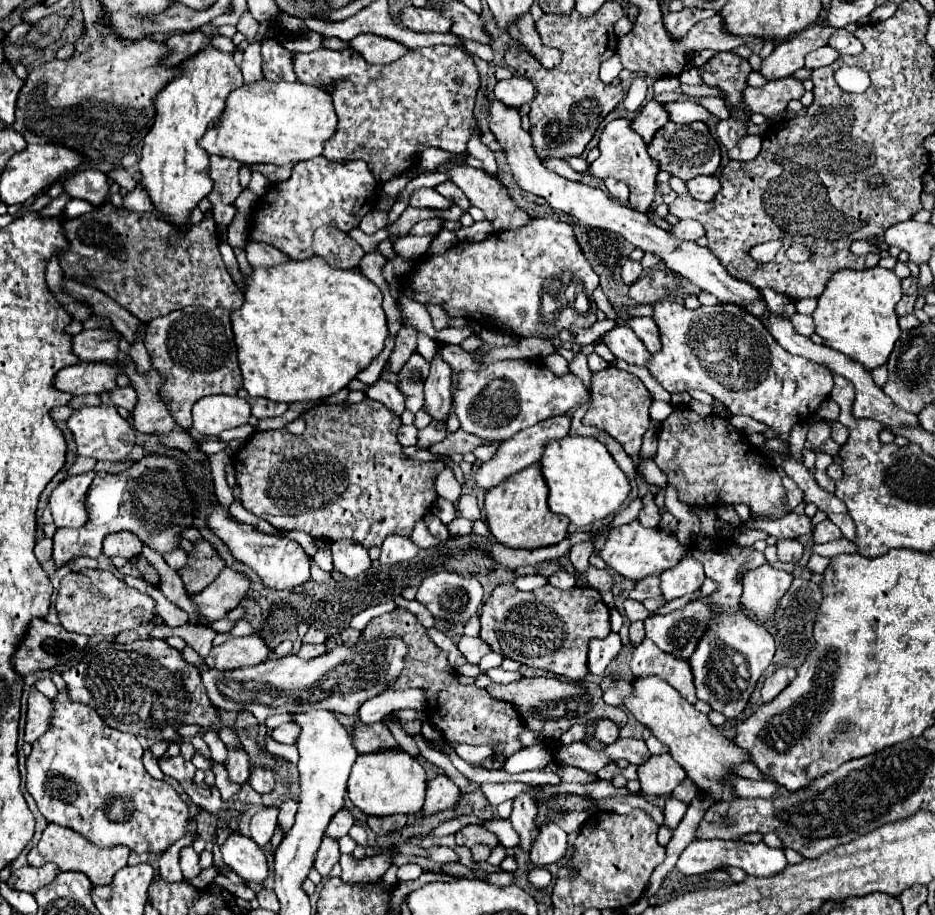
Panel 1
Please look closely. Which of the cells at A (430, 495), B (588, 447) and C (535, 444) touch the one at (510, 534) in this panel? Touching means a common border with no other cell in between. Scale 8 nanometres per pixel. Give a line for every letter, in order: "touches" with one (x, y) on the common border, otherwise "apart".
A: apart
B: touches (548, 495)
C: touches (510, 475)

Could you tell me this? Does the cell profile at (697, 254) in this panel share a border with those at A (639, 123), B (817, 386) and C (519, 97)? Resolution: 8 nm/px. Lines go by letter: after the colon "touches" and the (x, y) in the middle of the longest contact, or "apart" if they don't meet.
A: apart
B: touches (743, 309)
C: touches (505, 104)

